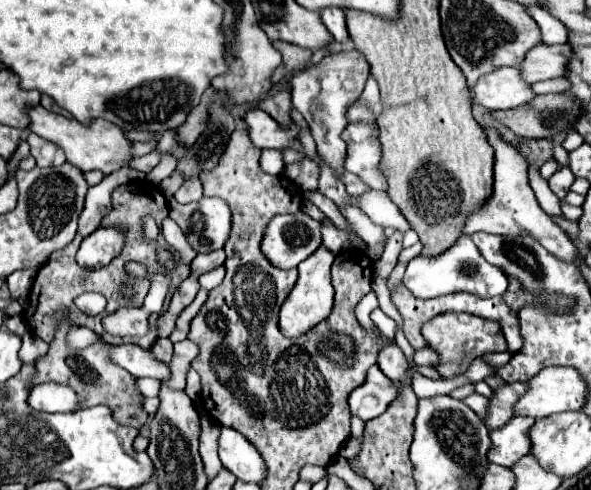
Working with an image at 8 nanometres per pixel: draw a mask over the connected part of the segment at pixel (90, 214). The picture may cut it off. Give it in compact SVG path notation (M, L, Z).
M121 169L121 171L115 171L111 175L107 175L99 185L95 187L89 187L89 193L87 193L87 199L85 199L85 209L79 217L79 233L83 237L91 235L103 221L103 217L113 209L111 205L111 195L113 191L119 187L119 185L125 185L129 181L143 181L145 175L135 171L135 169Z

